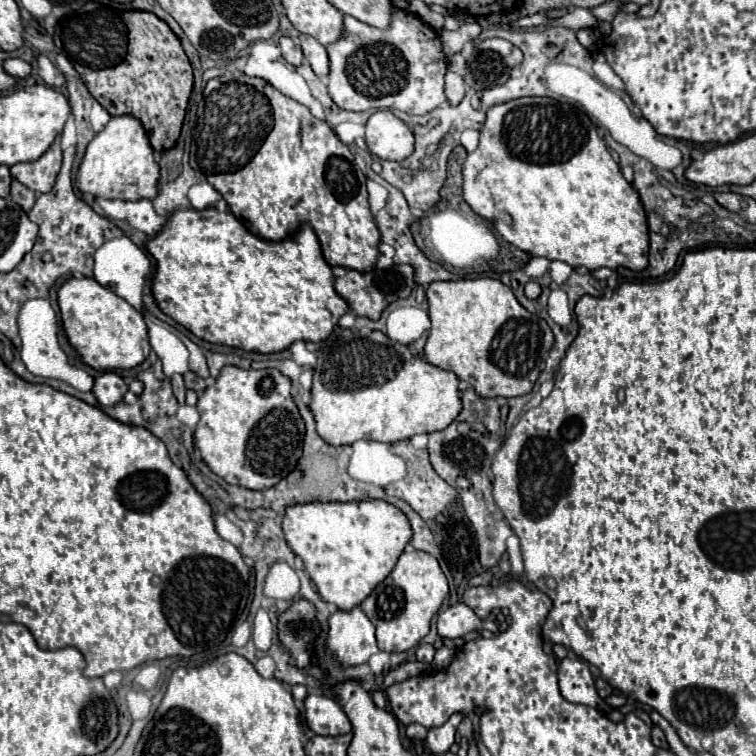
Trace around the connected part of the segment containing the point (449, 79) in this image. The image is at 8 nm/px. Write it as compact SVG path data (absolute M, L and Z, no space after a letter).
M454 71L446 73L446 85L444 85L444 89L446 89L446 97L448 97L448 101L452 105L458 105L462 101L462 97L466 95L466 83L464 83L464 79L458 73L454 73Z

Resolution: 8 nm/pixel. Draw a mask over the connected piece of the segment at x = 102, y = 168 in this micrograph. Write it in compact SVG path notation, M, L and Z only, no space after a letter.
M120 115L112 117L108 125L88 143L78 167L76 185L82 193L90 193L94 197L138 201L154 199L158 195L158 177L160 169L154 161L154 151L146 139L142 123L138 123L132 115Z

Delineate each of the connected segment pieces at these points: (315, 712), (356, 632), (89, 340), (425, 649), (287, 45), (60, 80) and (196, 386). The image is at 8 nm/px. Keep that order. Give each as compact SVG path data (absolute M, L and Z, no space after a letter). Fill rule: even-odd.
M308 695L304 699L308 727L316 735L344 735L352 731L352 723L336 699L324 695Z
M360 607L352 611L334 611L328 621L326 647L344 667L362 665L378 653L374 625Z
M68 279L58 291L58 305L68 343L88 367L96 371L132 369L150 355L148 329L142 313L96 279Z
M422 643L422 645L416 649L416 659L418 659L418 661L422 661L422 663L432 663L434 653L436 653L436 649L434 649L432 645Z
M280 37L278 45L280 45L280 51L282 51L282 57L284 57L290 65L300 65L300 63L302 63L304 55L302 55L302 49L294 43L294 39L290 39L290 37Z
M38 55L38 75L44 79L46 85L50 87L62 87L64 85L64 75L60 73L60 69L46 57L46 55Z
M188 371L188 373L184 375L184 383L186 383L188 389L192 389L192 391L196 391L196 393L202 393L202 391L206 389L206 381L204 381L202 377L194 375L192 371Z

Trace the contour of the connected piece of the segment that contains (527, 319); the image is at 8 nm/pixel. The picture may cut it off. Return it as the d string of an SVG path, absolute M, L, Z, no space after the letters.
M492 277L482 279L462 279L462 281L434 281L426 289L428 315L432 321L428 341L424 347L424 357L446 371L458 375L458 379L470 383L474 391L484 397L520 397L532 391L550 347L554 345L554 335L544 319L526 311L514 297L512 289L502 281Z

